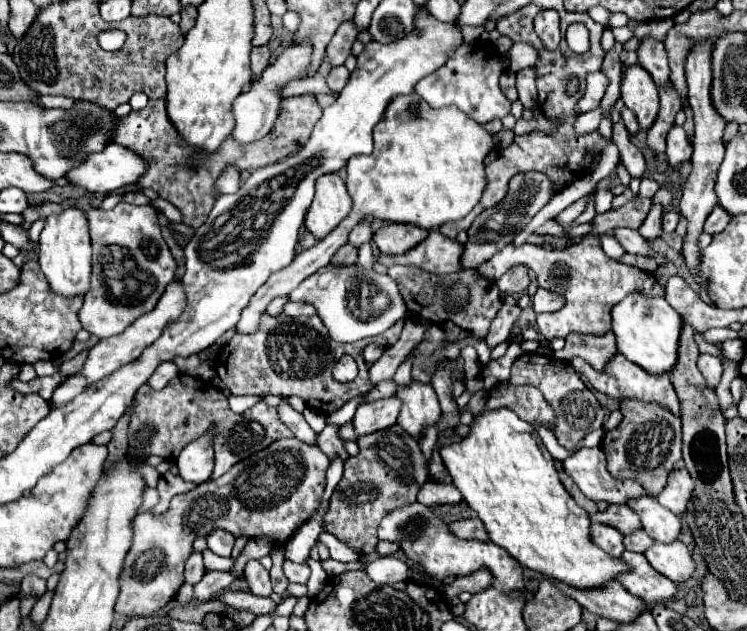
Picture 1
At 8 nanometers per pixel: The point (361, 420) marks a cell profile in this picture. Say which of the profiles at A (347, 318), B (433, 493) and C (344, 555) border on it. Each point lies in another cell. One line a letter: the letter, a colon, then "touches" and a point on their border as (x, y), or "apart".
A: apart
B: apart
C: apart

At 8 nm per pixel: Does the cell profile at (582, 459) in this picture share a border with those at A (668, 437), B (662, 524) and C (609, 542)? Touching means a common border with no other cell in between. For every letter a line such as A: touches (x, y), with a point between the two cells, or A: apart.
A: touches (617, 477)
B: touches (634, 497)
C: apart

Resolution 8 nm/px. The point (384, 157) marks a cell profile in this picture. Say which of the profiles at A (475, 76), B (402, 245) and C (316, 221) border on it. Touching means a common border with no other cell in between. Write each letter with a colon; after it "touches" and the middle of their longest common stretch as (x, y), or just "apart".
A: touches (448, 106)
B: touches (408, 223)
C: touches (343, 217)

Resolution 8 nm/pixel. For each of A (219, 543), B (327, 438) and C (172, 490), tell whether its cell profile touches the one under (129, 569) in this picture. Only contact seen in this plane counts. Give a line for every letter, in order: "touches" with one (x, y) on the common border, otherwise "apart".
A: touches (222, 528)
B: touches (323, 450)
C: touches (171, 501)

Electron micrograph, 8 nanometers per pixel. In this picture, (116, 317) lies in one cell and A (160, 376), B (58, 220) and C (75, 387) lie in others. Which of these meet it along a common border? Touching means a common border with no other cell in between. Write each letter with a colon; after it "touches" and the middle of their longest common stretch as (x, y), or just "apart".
A: apart
B: touches (91, 252)
C: touches (141, 315)

